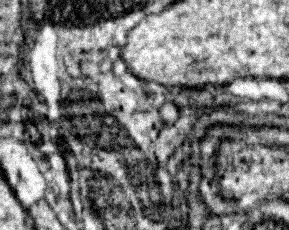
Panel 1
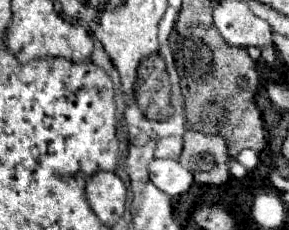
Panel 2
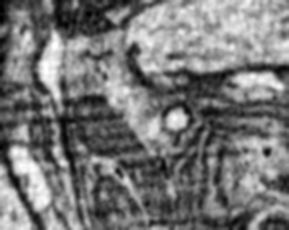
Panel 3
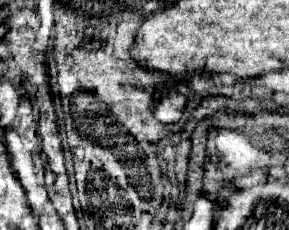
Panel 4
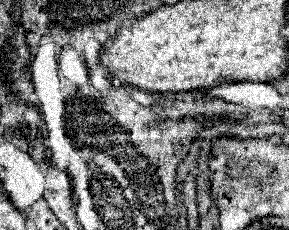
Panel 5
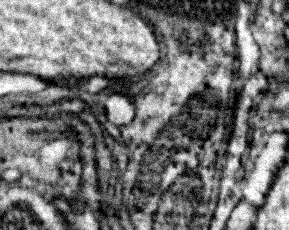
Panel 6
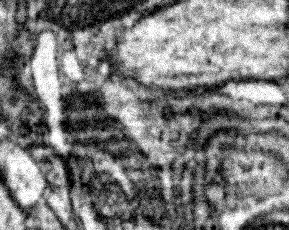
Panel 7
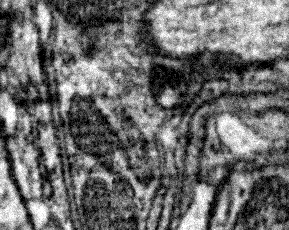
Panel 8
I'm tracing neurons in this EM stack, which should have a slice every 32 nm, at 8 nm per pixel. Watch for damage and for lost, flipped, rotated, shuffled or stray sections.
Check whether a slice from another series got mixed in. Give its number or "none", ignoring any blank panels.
2

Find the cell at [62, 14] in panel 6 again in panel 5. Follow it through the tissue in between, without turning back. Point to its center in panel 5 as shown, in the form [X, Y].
[235, 37]

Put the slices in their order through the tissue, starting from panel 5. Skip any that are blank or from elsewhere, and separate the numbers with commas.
5, 7, 1, 3, 6, 4, 8

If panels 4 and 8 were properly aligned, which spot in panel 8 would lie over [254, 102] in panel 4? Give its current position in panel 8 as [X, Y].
[256, 90]

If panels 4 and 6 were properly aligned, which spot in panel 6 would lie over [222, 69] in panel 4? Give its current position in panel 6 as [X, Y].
[66, 69]

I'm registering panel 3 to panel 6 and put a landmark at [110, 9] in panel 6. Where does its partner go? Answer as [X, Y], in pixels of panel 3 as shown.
[170, 1]

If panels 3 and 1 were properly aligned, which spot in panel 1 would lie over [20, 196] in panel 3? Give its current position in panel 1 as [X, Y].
[12, 188]

